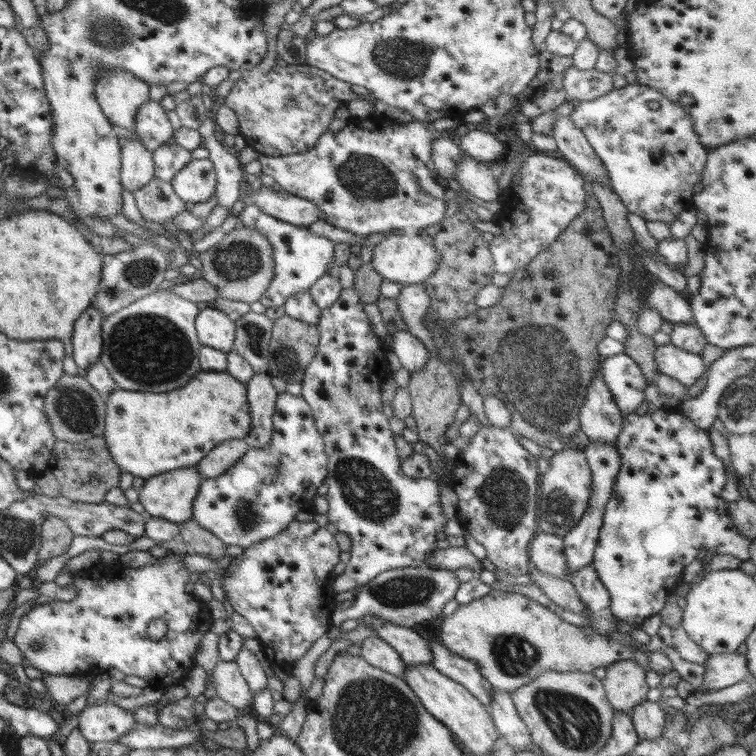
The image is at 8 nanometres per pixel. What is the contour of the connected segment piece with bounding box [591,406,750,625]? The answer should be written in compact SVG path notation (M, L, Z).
M664 406L653 411L646 411L645 414L637 414L636 410L629 412L623 416L623 427L618 435L615 447L620 455L620 471L614 479L614 487L612 495L610 495L610 501L606 503L604 507L604 517L600 533L598 533L598 541L593 554L592 566L595 568L599 579L603 582L603 585L607 588L611 599L611 612L613 616L619 621L624 620L628 624L642 624L642 622L652 616L662 612L665 604L650 604L652 600L656 600L656 594L660 598L660 592L658 590L664 590L664 594L670 594L668 590L675 590L678 584L681 582L683 576L683 570L685 566L688 566L692 560L698 556L698 551L701 548L706 549L706 552L710 554L728 554L733 557L739 558L741 561L749 560L750 558L750 541L746 540L736 528L734 528L733 518L728 514L726 510L726 502L722 499L722 491L724 486L728 482L728 474L726 474L726 466L724 462L716 454L712 448L710 442L709 433L704 428L698 428L696 424L684 415L680 410L674 410L665 408Z

